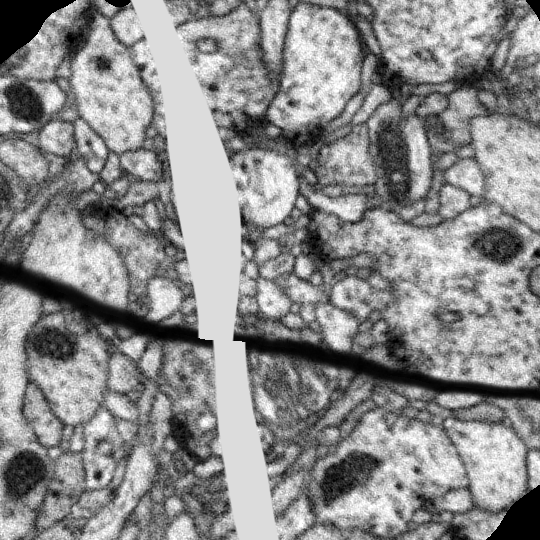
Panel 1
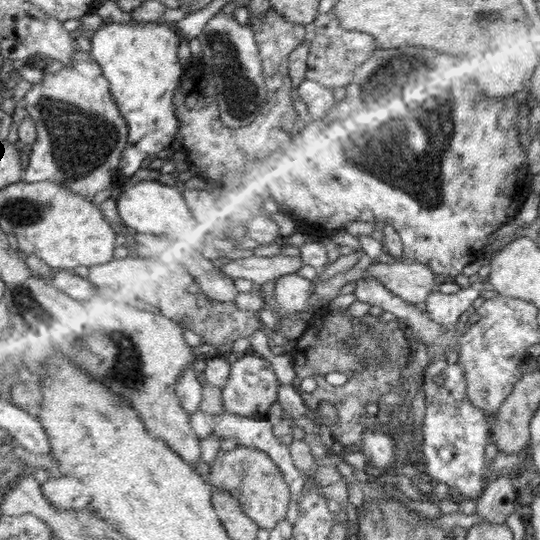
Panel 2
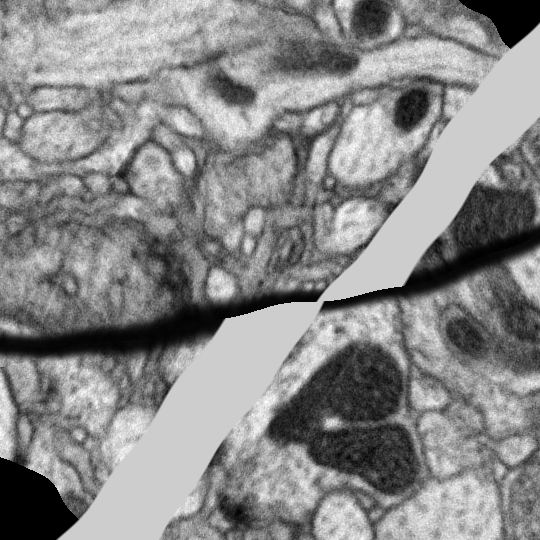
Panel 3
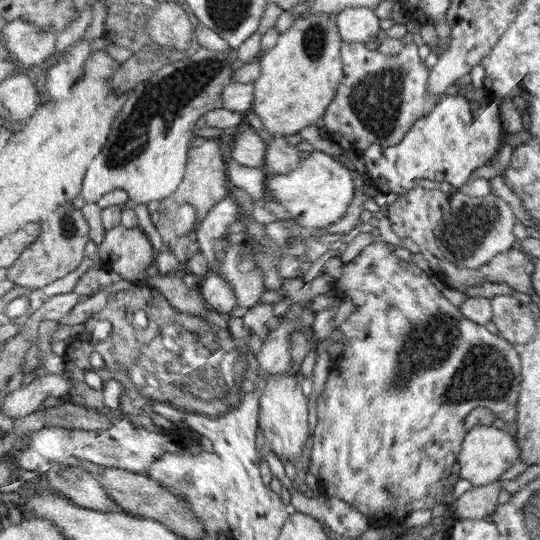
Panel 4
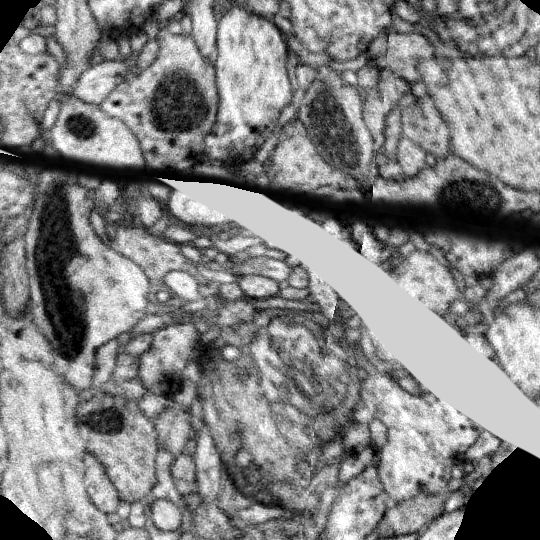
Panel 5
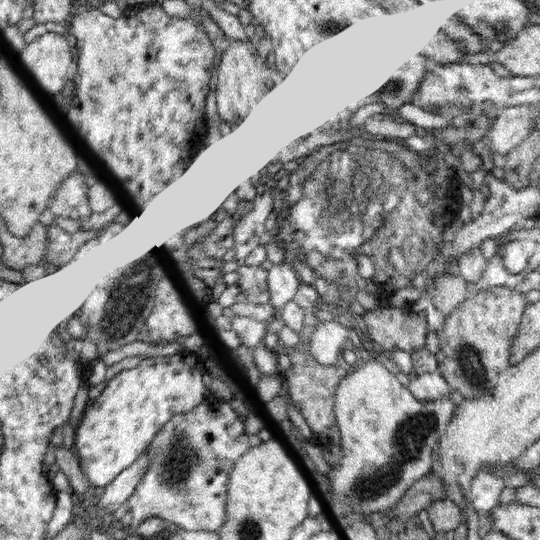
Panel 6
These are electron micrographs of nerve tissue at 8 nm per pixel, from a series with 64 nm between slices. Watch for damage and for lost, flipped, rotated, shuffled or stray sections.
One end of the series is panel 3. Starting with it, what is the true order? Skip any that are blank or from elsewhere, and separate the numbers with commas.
3, 2, 4, 5, 6, 1

